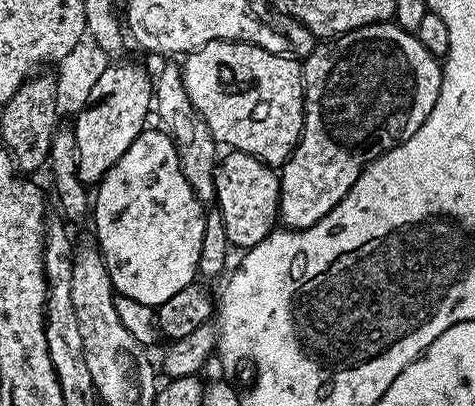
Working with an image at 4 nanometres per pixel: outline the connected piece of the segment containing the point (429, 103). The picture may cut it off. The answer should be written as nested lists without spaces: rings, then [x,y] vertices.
[[[395,23],[367,25],[349,33],[342,33],[338,37],[325,40],[317,45],[320,46],[302,61],[304,71],[304,126],[302,127],[302,135],[296,145],[296,150],[278,173],[280,179],[280,212],[278,217],[281,222],[285,221],[283,224],[289,229],[305,229],[314,223],[318,223],[318,219],[326,216],[348,194],[350,187],[354,187],[358,175],[362,175],[362,171],[369,163],[377,161],[386,151],[401,145],[410,135],[414,135],[414,131],[418,131],[418,127],[422,127],[422,123],[430,115],[430,111],[434,111],[438,92],[437,86],[433,82],[431,85],[428,80],[432,76],[435,78],[442,69],[441,62],[432,57],[430,51],[426,51],[426,47],[422,47],[422,43],[417,39],[415,32],[408,32]]]

